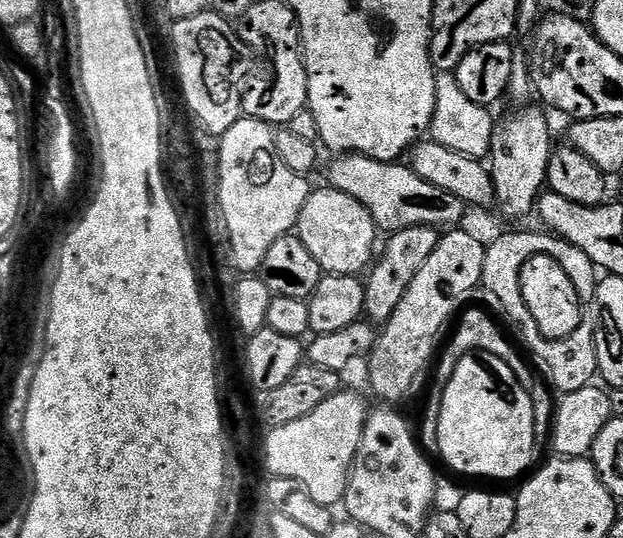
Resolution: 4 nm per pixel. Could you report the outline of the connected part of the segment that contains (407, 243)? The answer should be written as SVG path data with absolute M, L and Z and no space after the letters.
M428 226L395 232L387 239L390 241L387 242L386 249L383 252L381 249L372 271L364 280L366 286L364 316L367 321L381 326L392 318L392 314L396 314L396 306L400 306L404 294L408 294L408 286L412 286L412 278L416 278L416 274L420 274L420 266L424 266L424 262L428 262L428 254L432 254L432 250L436 250L439 239L439 229Z

